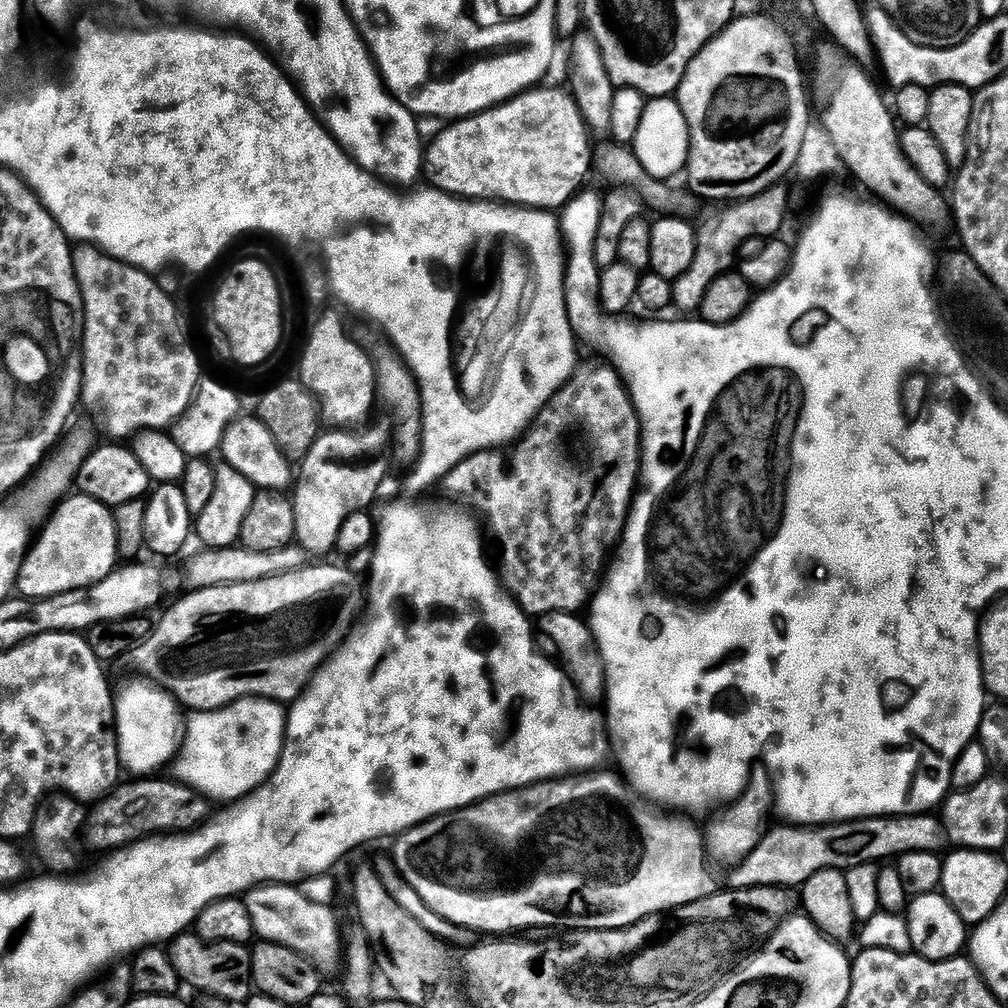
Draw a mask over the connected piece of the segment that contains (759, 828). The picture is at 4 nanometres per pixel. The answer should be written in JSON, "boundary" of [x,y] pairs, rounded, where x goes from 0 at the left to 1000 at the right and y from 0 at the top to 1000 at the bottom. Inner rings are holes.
{"boundary":[[[750,760],[746,763],[746,769],[742,772],[742,779],[738,787],[731,794],[717,803],[718,806],[698,825],[698,844],[701,852],[707,858],[719,857],[722,863],[729,862],[749,843],[752,835],[758,830],[762,809],[768,806],[770,787],[768,774],[762,771],[763,763],[758,760]]]}

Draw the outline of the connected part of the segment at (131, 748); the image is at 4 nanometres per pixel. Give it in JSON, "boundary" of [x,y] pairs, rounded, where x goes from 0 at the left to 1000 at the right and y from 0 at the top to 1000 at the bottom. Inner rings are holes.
{"boundary":[[[148,678],[133,679],[114,691],[115,741],[119,744],[119,756],[136,771],[155,768],[162,758],[167,759],[174,751],[181,733],[180,699],[162,684]]]}

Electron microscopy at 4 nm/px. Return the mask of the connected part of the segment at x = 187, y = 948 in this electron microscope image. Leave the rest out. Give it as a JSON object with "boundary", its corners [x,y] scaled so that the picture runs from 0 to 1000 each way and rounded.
{"boundary":[[[180,927],[170,934],[165,940],[173,962],[177,962],[180,973],[198,984],[206,984],[207,989],[225,992],[227,997],[241,997],[251,987],[250,975],[250,940],[246,937],[216,935],[205,937],[199,929]]]}

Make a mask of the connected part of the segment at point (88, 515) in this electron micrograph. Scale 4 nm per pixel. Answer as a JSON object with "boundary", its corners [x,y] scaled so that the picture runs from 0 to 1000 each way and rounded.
{"boundary":[[[71,491],[55,501],[53,512],[47,513],[48,521],[41,526],[40,533],[38,528],[21,558],[15,586],[23,594],[48,595],[69,585],[88,583],[101,577],[116,563],[112,505],[88,492]]]}

